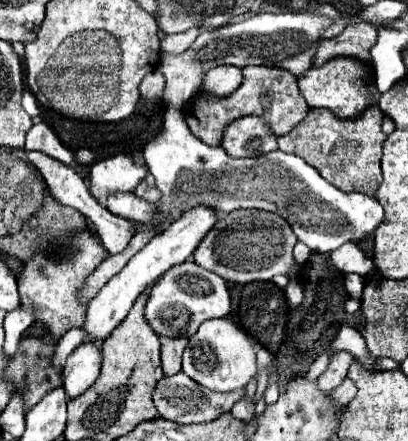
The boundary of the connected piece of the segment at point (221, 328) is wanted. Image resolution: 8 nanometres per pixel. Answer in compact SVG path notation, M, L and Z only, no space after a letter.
M230 318L204 322L204 326L200 326L200 330L190 338L188 344L190 346L186 346L182 356L182 372L208 390L240 390L246 388L246 384L256 374L254 340L244 330L240 330Z

